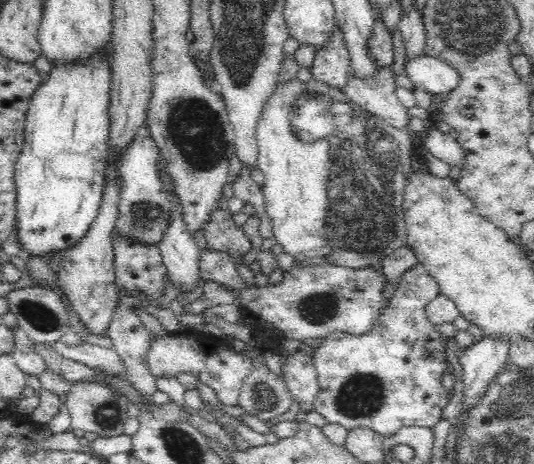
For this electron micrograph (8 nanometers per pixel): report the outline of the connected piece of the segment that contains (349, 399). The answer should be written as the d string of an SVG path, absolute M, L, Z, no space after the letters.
M419 262L415 264L403 275L397 287L397 291L405 291L405 303L389 302L380 311L373 329L366 334L329 333L321 338L321 344L314 349L312 359L319 384L314 410L327 422L339 423L348 430L363 427L386 438L402 427L433 427L439 421L441 409L447 405L447 393L441 383L441 375L445 373L447 365L445 337L441 337L427 319L426 305L440 294L440 290L423 265Z

